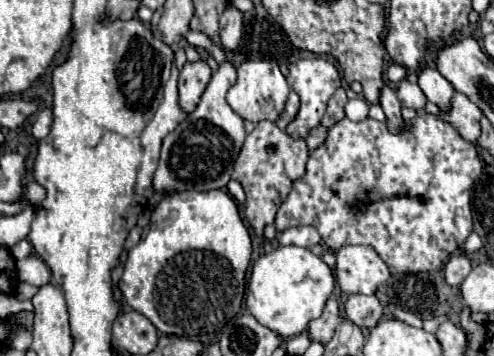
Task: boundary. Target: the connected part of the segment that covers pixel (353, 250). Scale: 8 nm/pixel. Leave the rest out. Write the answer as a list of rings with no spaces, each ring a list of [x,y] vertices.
[[[346,245],[336,253],[336,281],[348,295],[374,295],[390,279],[390,271],[380,255],[368,245]]]

